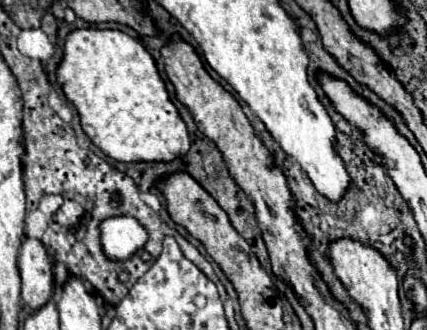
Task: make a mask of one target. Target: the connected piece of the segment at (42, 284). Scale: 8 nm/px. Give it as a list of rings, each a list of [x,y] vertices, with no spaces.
[[[27,237],[17,257],[17,269],[21,277],[21,299],[33,311],[43,307],[53,291],[53,265],[39,239]]]

